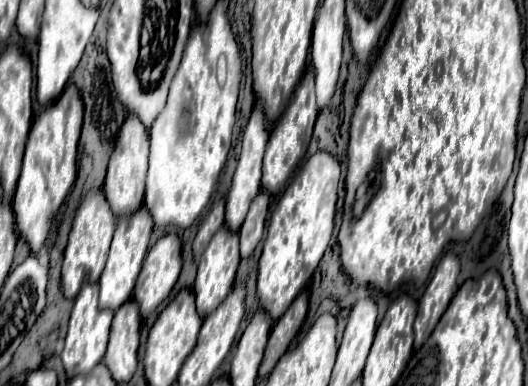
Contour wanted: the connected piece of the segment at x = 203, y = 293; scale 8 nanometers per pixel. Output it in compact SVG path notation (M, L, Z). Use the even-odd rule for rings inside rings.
M221 227L215 237L211 239L209 247L205 249L205 253L199 259L199 271L197 271L197 279L193 285L195 291L195 299L197 299L197 311L201 317L213 313L223 299L229 295L229 291L233 289L233 281L235 281L235 273L239 267L239 239L237 233L231 233L227 227Z

